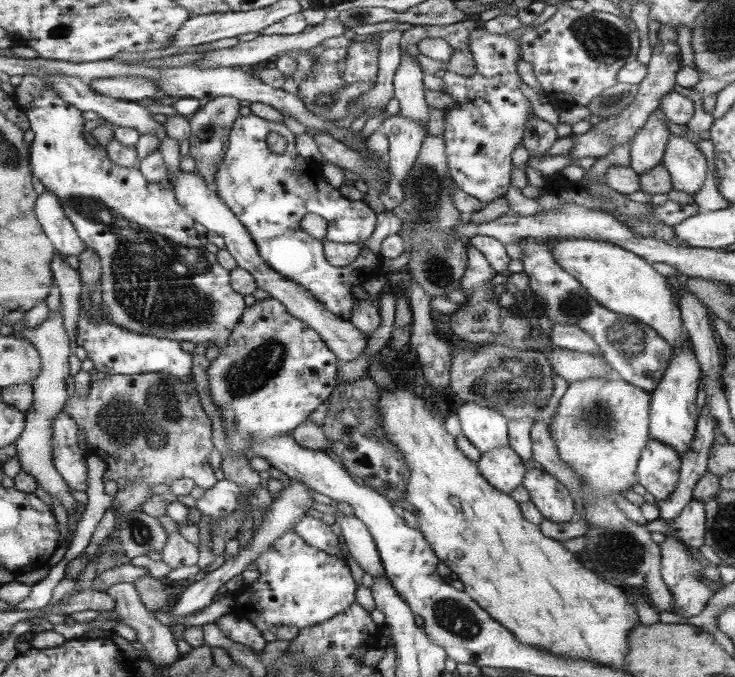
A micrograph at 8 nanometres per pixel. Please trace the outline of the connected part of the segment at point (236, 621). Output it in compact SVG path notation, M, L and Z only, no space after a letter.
M229 613L218 618L216 624L230 640L234 640L234 642L238 642L238 644L244 644L244 646L252 648L260 658L260 654L265 647L265 642L261 640L260 632L251 622Z

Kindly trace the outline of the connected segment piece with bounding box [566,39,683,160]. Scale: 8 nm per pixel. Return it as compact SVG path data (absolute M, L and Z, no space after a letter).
M658 39L646 66L647 75L639 82L639 91L630 106L622 110L618 116L603 119L588 132L572 134L570 137L573 138L573 150L566 156L572 160L585 156L594 156L598 159L610 154L611 150L617 146L632 140L634 135L646 124L651 114L659 108L661 98L670 91L674 91L676 73L683 66L679 44L676 41L663 42Z

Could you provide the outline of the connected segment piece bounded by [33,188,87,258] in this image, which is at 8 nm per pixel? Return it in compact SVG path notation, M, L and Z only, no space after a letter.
M44 188L37 196L36 206L33 209L56 254L63 258L78 256L87 247L70 219L64 214L62 204L58 202L54 193Z

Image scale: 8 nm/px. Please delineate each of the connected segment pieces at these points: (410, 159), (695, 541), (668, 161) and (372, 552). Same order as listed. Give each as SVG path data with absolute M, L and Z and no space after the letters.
M398 113L382 120L379 131L386 134L389 140L389 176L402 185L415 165L423 140L428 134L426 124Z
M693 498L676 518L667 521L663 518L647 521L643 525L651 534L674 535L680 539L682 545L699 549L705 544L705 503Z
M668 135L661 164L670 173L674 190L694 196L706 178L706 157L696 145L697 139Z
M338 510L334 516L342 528L342 538L346 541L350 556L373 578L385 576L385 568L379 552L365 524L358 517L344 515Z

